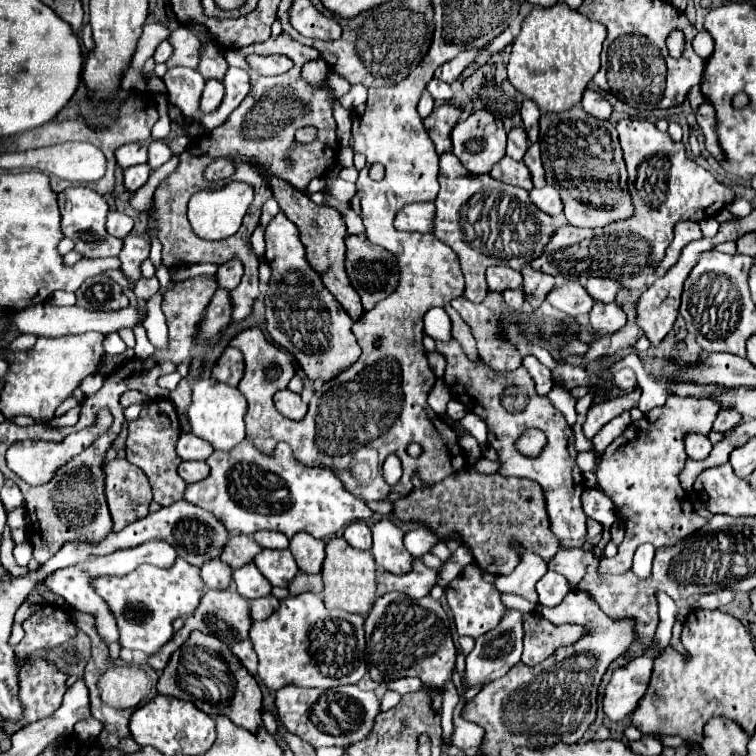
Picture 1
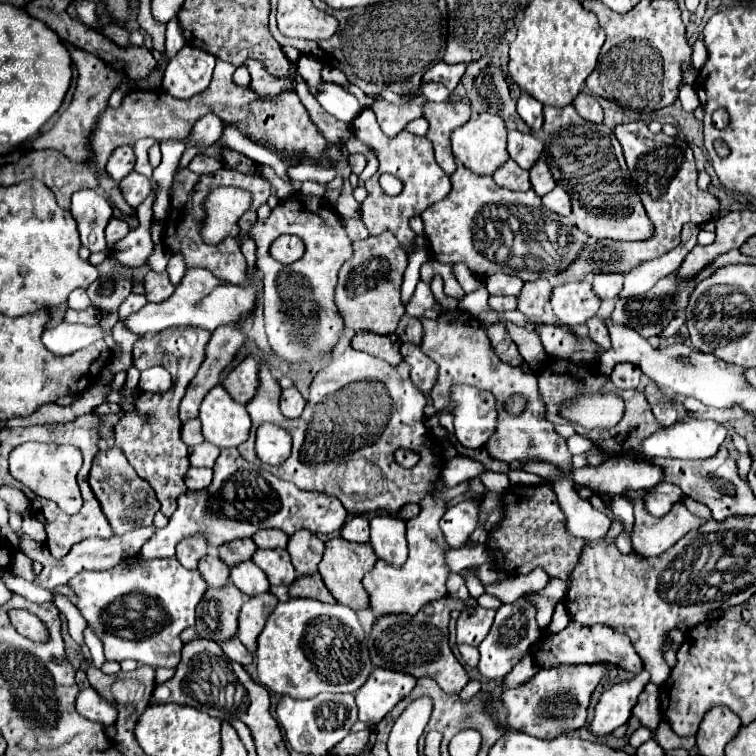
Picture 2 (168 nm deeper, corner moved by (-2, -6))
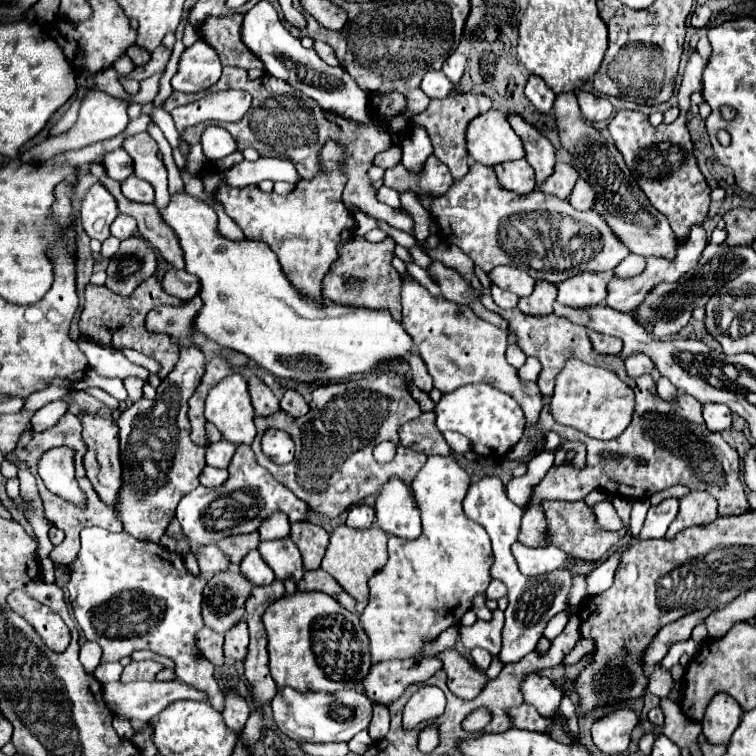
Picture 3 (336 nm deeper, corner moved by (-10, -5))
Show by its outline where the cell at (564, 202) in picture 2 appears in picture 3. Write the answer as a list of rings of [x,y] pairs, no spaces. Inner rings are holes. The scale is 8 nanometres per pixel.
[[[578,179],[572,195],[570,195],[570,203],[572,207],[576,207],[578,211],[586,211],[592,207],[592,203],[596,201],[596,191],[592,191],[592,187],[588,185],[586,179]]]

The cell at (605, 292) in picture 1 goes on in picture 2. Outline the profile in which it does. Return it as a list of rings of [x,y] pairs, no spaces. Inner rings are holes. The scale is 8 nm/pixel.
[[[596,274],[592,290],[602,300],[606,300],[606,298],[618,298],[620,288],[622,288],[622,280],[624,280],[622,274]]]

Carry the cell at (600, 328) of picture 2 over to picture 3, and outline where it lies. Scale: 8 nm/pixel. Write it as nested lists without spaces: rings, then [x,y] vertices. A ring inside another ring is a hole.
[[[590,331],[588,337],[590,337],[594,349],[602,355],[620,355],[620,351],[622,351],[622,343],[616,337],[600,335],[600,333],[594,333],[594,331]]]

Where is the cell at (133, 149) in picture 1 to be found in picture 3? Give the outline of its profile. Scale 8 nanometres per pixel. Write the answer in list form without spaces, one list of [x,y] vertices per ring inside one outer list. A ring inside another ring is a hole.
[[[114,149],[102,157],[102,165],[110,179],[114,181],[124,181],[134,173],[134,163],[132,157],[124,149]]]

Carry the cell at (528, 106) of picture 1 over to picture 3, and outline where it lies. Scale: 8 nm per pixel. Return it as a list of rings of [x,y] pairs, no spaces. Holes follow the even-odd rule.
[[[530,75],[526,85],[526,95],[540,113],[548,113],[556,99],[556,93],[552,93],[552,89],[538,75]]]

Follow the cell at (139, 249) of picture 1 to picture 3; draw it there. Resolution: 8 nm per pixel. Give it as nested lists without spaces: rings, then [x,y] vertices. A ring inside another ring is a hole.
[[[198,143],[198,145],[192,145],[192,151],[190,151],[188,157],[186,157],[186,169],[188,169],[192,175],[198,175],[204,165],[206,165],[206,157],[204,157],[204,153],[202,153],[200,143]]]

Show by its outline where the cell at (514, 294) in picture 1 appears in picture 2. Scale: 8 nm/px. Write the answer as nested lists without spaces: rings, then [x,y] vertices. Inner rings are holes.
[[[490,296],[488,302],[494,310],[516,310],[518,298],[516,296]]]

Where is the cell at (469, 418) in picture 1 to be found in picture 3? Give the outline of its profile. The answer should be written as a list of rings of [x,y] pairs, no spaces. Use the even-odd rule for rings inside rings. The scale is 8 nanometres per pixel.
[[[488,383],[464,385],[452,393],[444,393],[442,399],[436,403],[434,413],[436,413],[436,427],[440,433],[458,431],[466,435],[474,445],[474,453],[490,459],[504,457],[522,439],[526,425],[520,405],[510,395],[502,393],[500,389]]]

